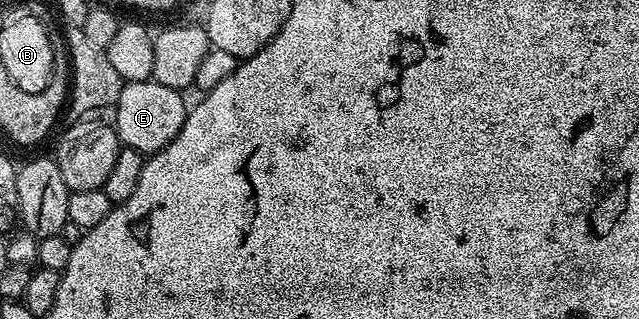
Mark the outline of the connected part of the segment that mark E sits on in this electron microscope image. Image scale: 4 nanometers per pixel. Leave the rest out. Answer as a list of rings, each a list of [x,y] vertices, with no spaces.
[[[152,79],[138,83],[125,83],[116,101],[117,114],[114,128],[122,147],[130,147],[140,155],[154,155],[163,151],[183,129],[183,121],[187,114],[186,96],[182,92],[171,89],[167,85],[154,83]]]

